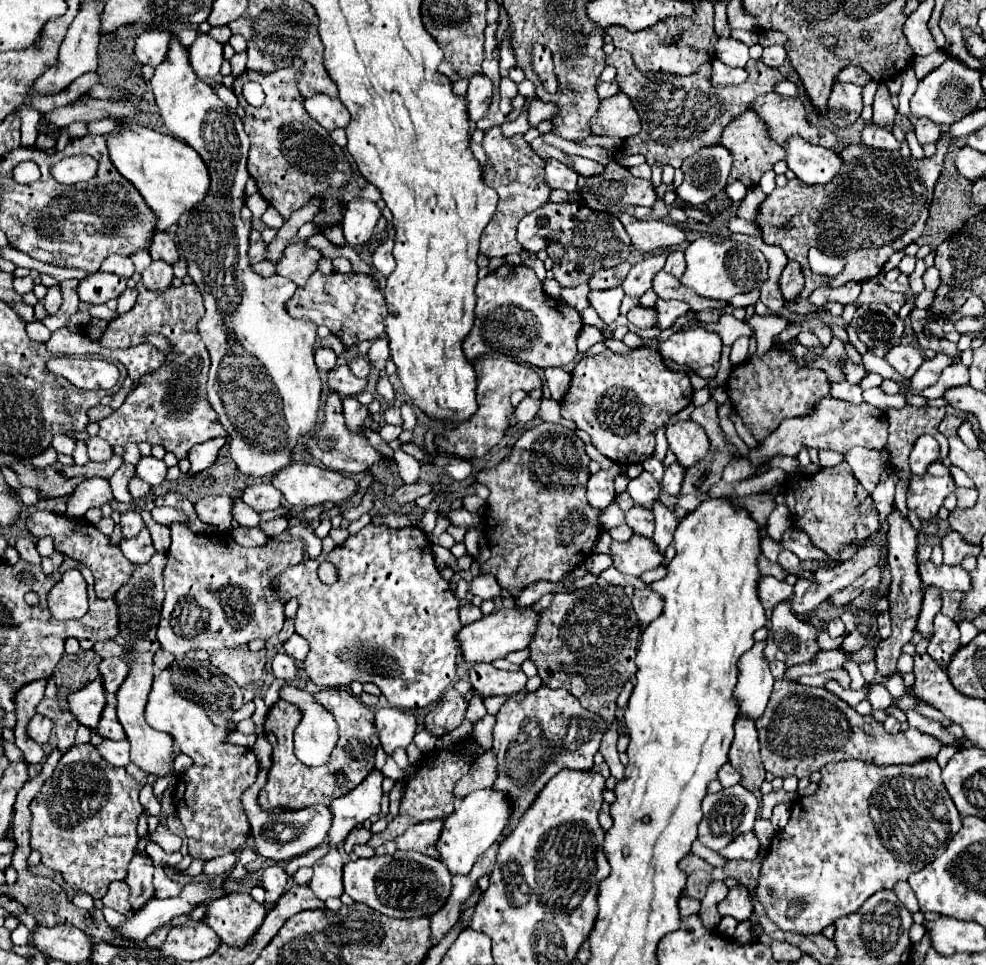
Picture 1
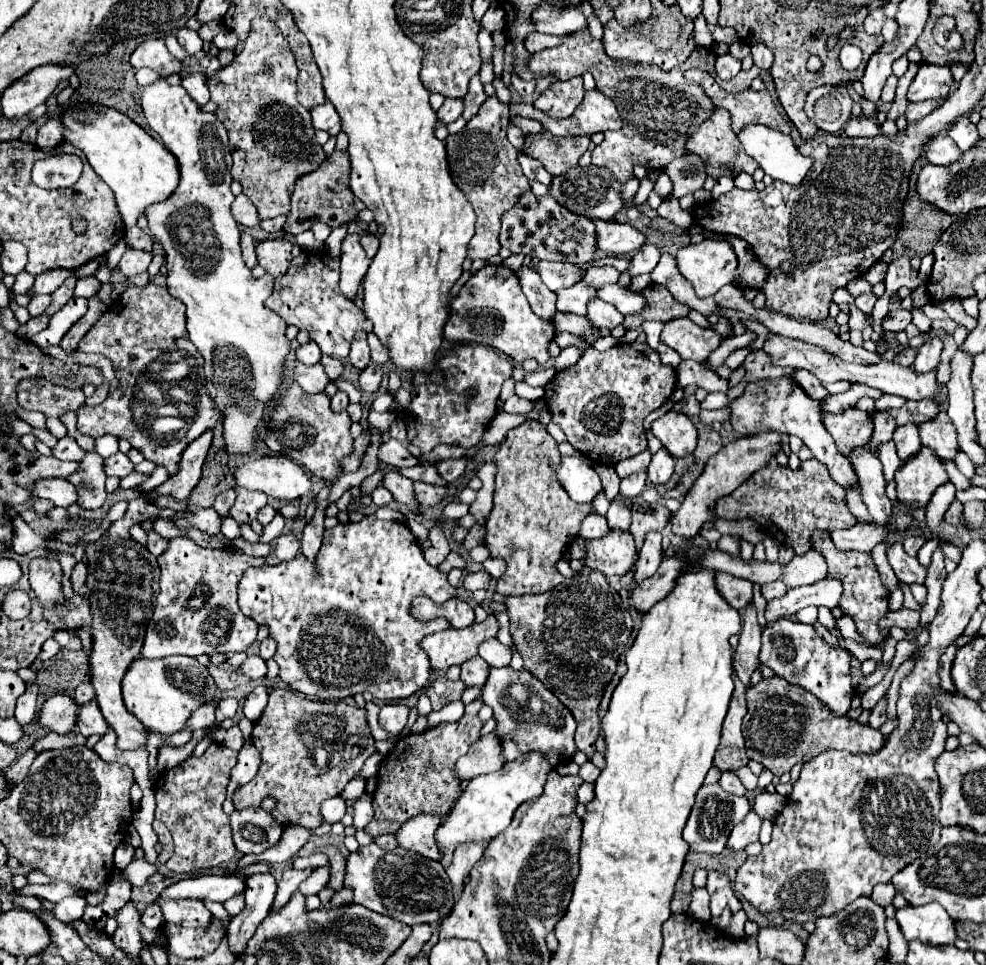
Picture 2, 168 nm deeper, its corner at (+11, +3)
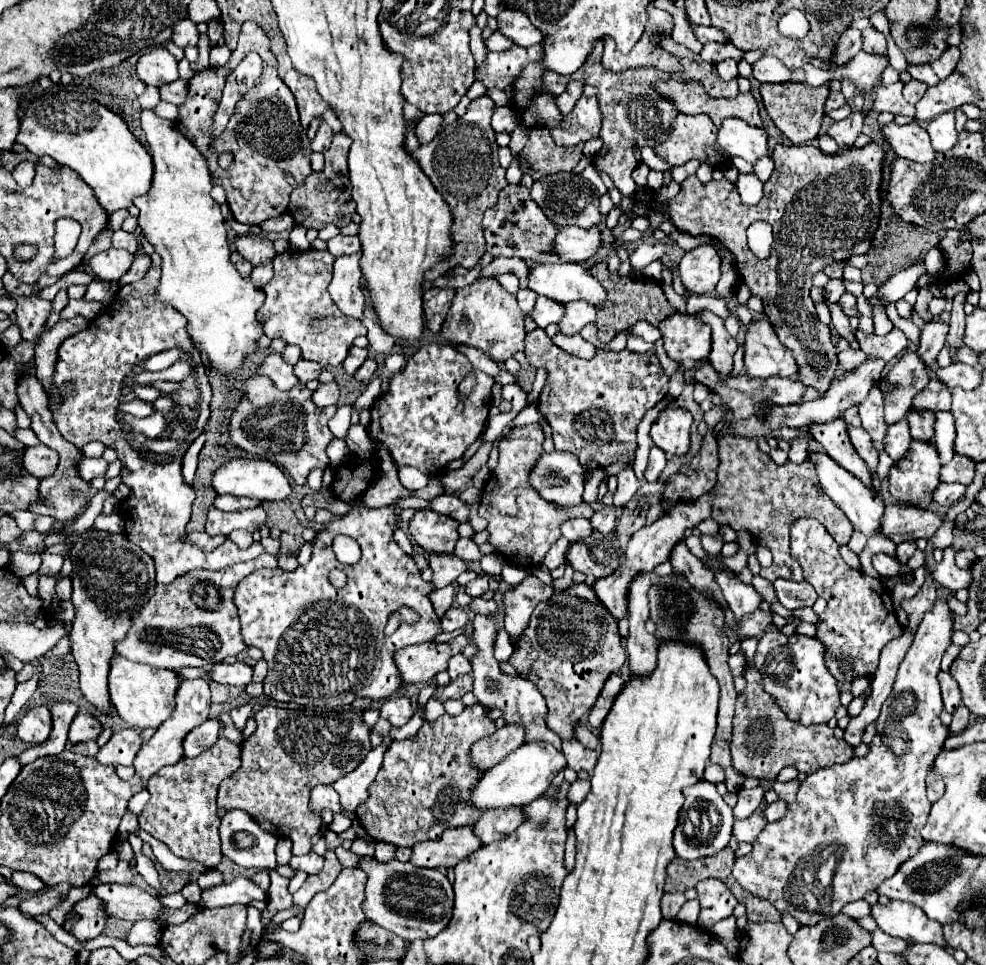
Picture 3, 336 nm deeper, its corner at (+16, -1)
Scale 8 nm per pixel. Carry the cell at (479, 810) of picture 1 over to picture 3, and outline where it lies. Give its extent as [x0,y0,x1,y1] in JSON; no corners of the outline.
[470,742,566,812]

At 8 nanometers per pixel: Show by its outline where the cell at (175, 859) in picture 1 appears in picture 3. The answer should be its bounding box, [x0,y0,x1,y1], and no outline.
[94,728,142,766]

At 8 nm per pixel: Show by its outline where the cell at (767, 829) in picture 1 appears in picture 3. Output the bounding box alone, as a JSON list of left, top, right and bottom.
[762,800,786,822]

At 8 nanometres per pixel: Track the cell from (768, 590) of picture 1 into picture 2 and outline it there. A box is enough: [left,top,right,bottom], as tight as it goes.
[715,572,753,612]

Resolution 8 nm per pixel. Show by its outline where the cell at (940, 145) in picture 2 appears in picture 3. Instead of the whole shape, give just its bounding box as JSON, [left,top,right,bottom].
[882,122,936,164]

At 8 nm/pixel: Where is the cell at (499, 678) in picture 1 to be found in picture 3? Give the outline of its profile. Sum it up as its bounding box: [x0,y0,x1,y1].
[448,654,472,680]

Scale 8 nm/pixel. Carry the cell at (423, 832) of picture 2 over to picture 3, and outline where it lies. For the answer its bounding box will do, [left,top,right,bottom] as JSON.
[410,826,480,868]

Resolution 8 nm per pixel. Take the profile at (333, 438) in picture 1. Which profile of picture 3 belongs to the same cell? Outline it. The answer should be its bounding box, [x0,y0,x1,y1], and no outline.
[230,376,336,486]

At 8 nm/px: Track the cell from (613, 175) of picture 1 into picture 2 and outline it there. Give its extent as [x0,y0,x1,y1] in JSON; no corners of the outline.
[549,166,623,222]

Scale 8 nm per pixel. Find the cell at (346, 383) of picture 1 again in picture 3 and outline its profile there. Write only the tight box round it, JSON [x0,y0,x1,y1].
[258,354,300,390]

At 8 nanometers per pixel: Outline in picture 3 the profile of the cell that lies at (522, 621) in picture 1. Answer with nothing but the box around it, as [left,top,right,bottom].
[394,636,470,684]

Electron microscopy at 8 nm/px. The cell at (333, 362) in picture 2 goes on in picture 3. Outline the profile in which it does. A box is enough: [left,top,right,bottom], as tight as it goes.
[294,360,322,382]

